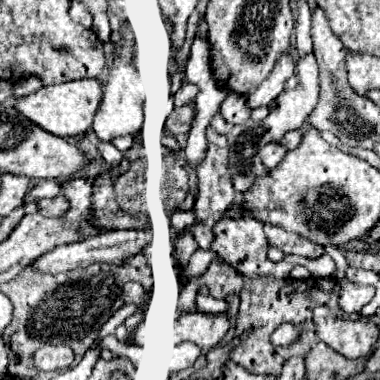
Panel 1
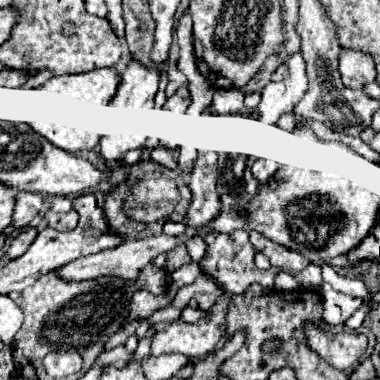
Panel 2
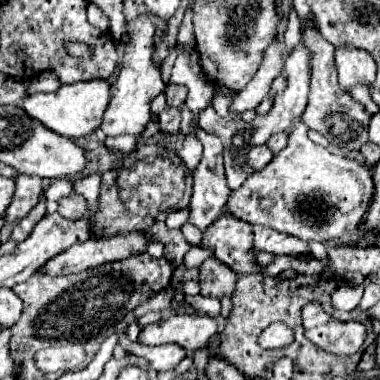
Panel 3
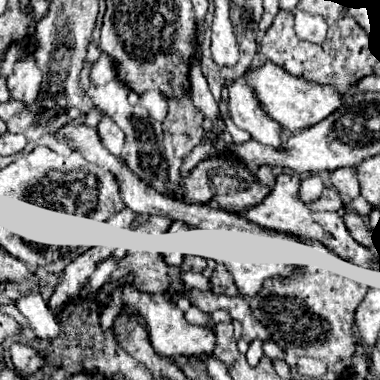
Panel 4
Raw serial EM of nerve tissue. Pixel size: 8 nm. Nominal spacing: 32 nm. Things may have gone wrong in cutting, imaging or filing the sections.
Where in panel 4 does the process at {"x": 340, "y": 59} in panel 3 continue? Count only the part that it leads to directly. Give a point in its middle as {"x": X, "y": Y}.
{"x": 23, "y": 84}

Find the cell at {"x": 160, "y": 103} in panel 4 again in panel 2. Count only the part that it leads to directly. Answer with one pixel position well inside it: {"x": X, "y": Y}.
{"x": 227, "y": 102}

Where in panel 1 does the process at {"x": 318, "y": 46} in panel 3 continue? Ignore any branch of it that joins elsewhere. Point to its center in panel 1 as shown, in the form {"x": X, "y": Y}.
{"x": 358, "y": 122}

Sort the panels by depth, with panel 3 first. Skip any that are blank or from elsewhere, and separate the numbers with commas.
3, 1, 2, 4

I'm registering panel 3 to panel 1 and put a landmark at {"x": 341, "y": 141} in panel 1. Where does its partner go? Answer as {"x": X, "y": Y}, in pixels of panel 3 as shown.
{"x": 328, "y": 141}

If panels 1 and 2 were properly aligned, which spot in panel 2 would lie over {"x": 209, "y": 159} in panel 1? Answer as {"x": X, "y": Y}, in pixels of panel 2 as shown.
{"x": 201, "y": 174}

